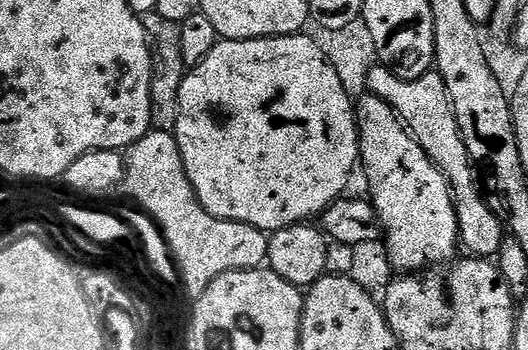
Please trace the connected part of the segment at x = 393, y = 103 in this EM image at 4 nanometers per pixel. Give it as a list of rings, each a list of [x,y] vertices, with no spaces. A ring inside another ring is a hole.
[[[375,66],[367,76],[367,91],[382,98],[404,121],[404,127],[426,150],[426,154],[442,170],[452,188],[452,198],[456,202],[456,217],[463,251],[472,258],[496,258],[506,237],[506,224],[496,217],[496,212],[484,201],[480,184],[476,181],[477,169],[462,134],[458,130],[458,118],[452,109],[452,99],[446,90],[446,82],[440,73],[433,70],[422,74],[417,80],[398,78],[390,69]]]

